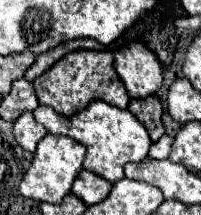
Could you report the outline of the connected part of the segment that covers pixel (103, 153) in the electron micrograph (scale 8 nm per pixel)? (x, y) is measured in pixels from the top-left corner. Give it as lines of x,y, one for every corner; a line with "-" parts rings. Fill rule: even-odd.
92,101
84,111
64,117
48,107
38,107
34,111
34,117
40,125
46,127
48,133
68,135
82,143
86,147
86,159
84,169
104,177
110,183
116,183
124,179
124,165
128,161
142,161
148,155
148,147
152,145
146,129
140,125
140,121
128,111
128,109
116,109
108,105
106,101

